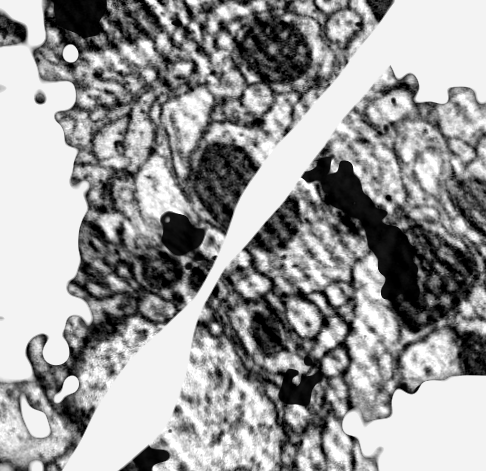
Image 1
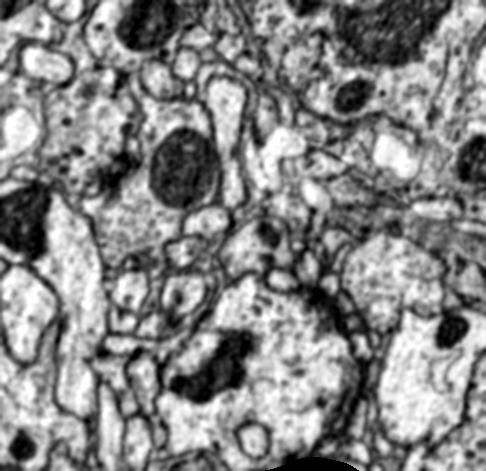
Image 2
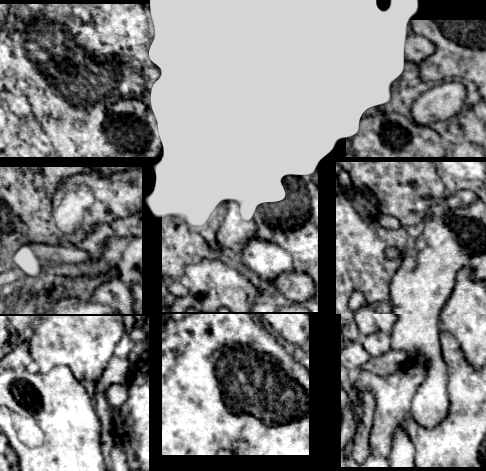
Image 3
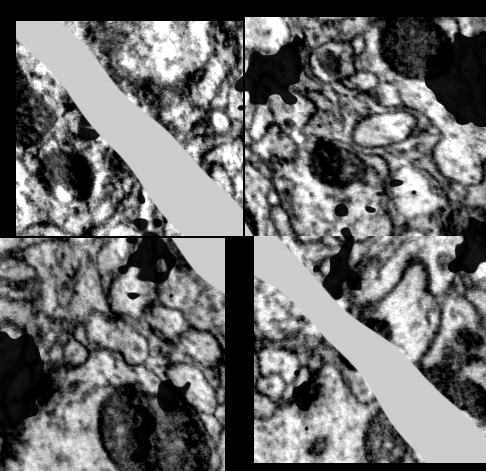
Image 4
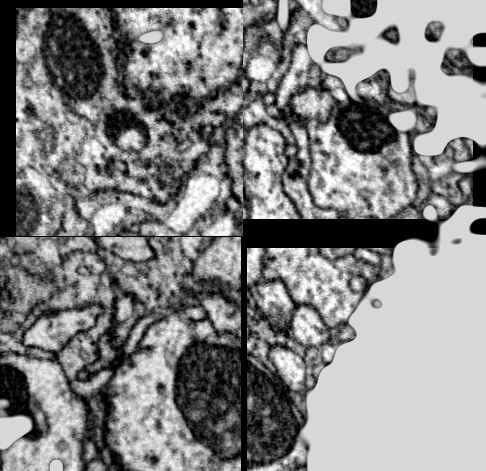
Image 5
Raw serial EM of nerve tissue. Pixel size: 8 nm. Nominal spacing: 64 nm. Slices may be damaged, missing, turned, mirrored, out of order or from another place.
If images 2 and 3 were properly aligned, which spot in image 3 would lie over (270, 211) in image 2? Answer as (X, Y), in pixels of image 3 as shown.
(198, 248)

